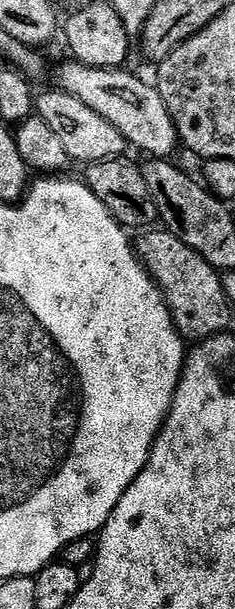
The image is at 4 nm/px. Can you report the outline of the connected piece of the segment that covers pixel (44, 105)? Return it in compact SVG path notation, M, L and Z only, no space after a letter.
M52 88L44 94L40 93L35 99L35 114L41 120L45 120L45 124L49 124L53 132L57 132L57 136L61 136L68 159L75 161L76 158L77 161L83 162L82 164L90 164L121 158L128 153L125 136L121 136L121 132L117 132L117 128L113 128L113 124L109 124L105 116L97 116L93 108L81 104L81 100L77 100L77 96L69 92Z

